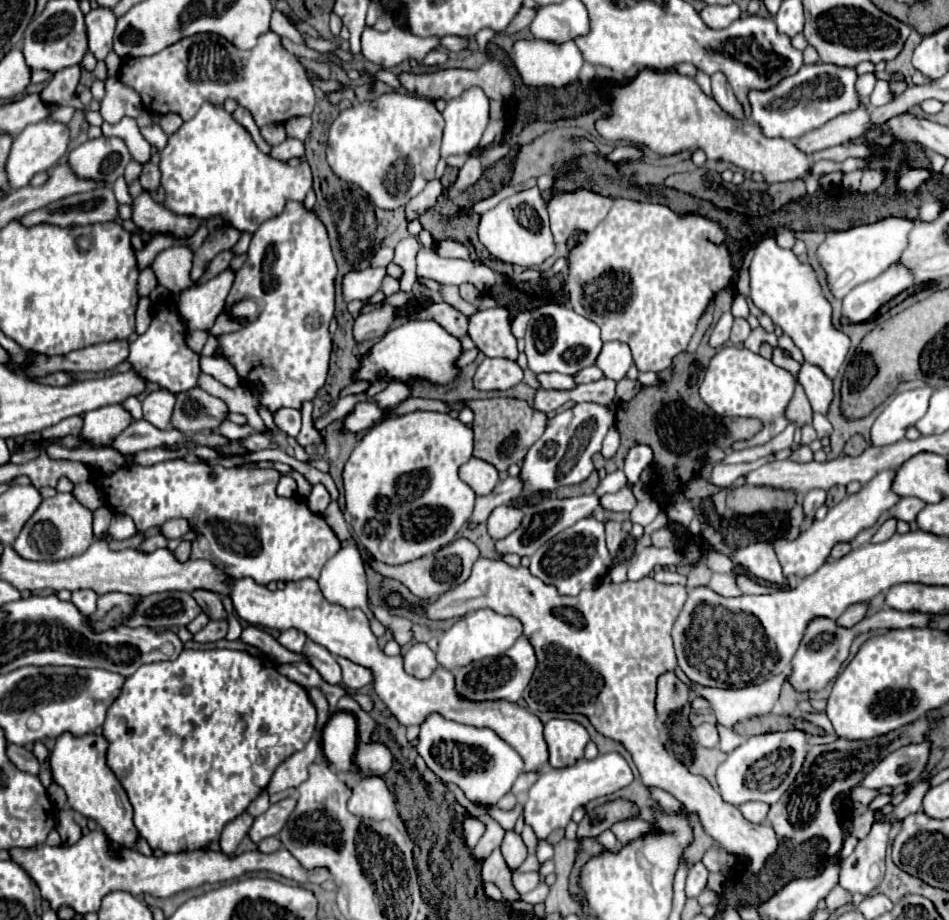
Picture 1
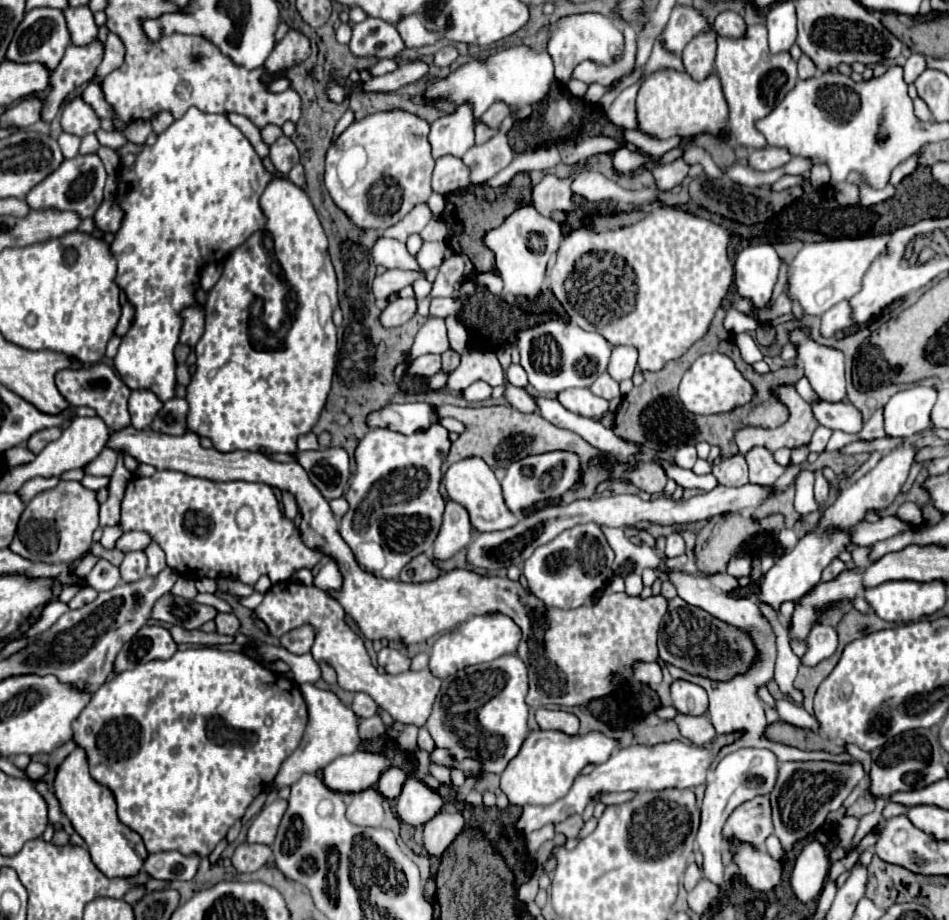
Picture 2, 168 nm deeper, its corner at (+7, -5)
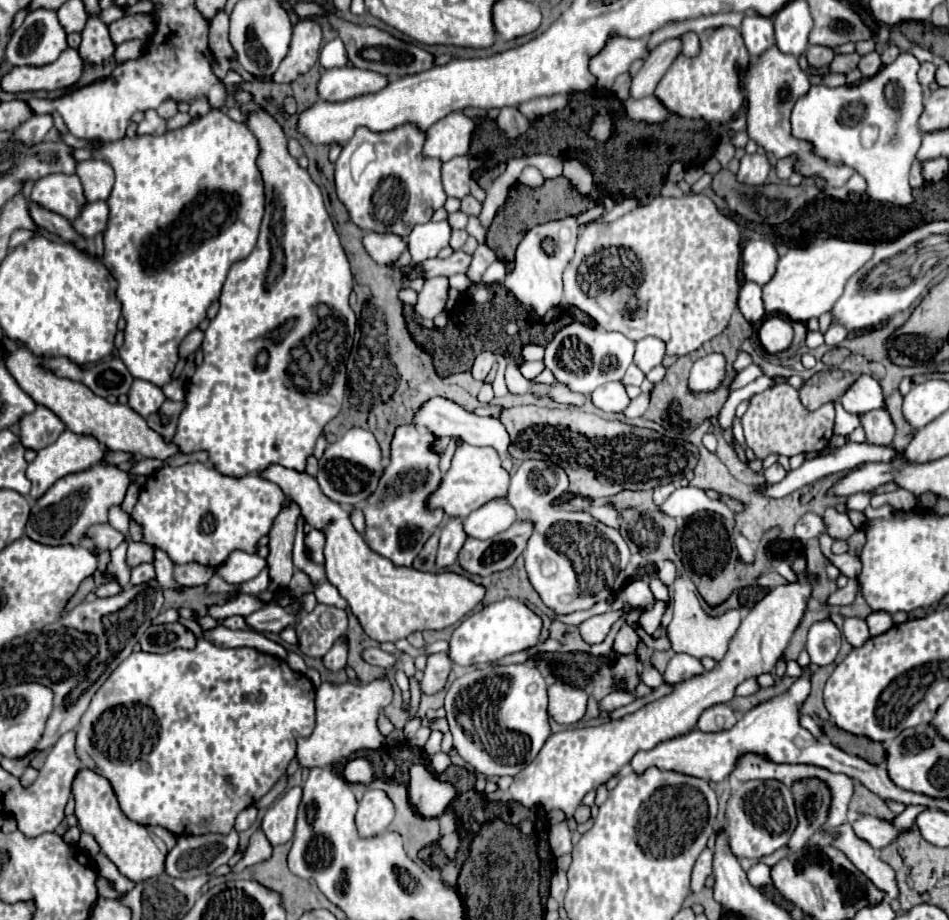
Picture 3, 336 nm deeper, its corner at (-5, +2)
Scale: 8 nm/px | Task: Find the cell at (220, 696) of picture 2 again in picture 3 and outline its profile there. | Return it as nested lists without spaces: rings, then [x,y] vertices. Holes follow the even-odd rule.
[[[199,639],[195,649],[173,649],[163,655],[145,653],[145,651],[131,653],[93,695],[89,709],[81,717],[77,729],[77,755],[85,767],[103,775],[113,785],[113,791],[119,799],[123,813],[135,823],[159,825],[171,831],[175,837],[209,835],[209,833],[227,835],[233,829],[237,815],[245,807],[259,801],[285,775],[289,761],[295,757],[297,739],[309,737],[313,733],[313,727],[315,727],[315,687],[303,673],[291,671],[283,659],[273,659],[273,655],[259,653],[249,647],[229,649],[229,647],[219,647],[207,639]]]

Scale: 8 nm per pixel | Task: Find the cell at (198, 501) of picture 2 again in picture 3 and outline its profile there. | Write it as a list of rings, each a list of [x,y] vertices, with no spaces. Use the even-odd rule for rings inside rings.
[[[187,463],[179,467],[165,465],[163,469],[147,477],[133,511],[133,519],[143,527],[145,543],[167,551],[177,565],[195,561],[205,567],[219,567],[227,561],[227,557],[233,551],[257,553],[259,539],[271,531],[273,517],[279,515],[281,505],[283,505],[281,487],[259,475],[229,477],[221,475],[219,471],[203,463]]]

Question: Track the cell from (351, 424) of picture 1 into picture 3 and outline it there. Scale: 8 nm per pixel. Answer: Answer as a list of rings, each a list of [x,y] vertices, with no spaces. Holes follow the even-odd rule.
[[[433,397],[425,401],[417,413],[415,413],[415,425],[423,425],[431,429],[437,437],[461,437],[469,445],[487,445],[499,451],[499,455],[507,455],[507,445],[509,445],[509,435],[505,427],[499,423],[499,419],[493,417],[477,417],[475,413],[463,409],[455,401],[447,397]]]

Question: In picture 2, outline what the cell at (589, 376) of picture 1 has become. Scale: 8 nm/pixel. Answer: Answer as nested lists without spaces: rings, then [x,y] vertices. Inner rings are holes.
[[[605,372],[605,374],[601,374],[601,376],[595,380],[595,384],[591,386],[591,392],[597,394],[597,396],[601,396],[601,398],[605,398],[605,400],[611,400],[611,398],[619,396],[619,382],[613,380],[613,378]]]

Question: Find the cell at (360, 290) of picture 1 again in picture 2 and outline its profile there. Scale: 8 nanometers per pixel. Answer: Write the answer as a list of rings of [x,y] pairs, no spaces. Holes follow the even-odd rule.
[[[387,270],[375,278],[373,294],[377,300],[387,300],[391,294],[399,292],[405,286],[411,286],[419,278],[425,278],[423,270]]]

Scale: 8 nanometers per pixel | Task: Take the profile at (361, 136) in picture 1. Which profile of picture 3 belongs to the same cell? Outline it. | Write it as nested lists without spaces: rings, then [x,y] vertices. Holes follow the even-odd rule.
[[[413,123],[375,133],[359,127],[335,163],[335,189],[351,221],[365,231],[407,237],[417,223],[427,223],[447,195],[441,185],[441,161],[423,155],[427,131]]]

